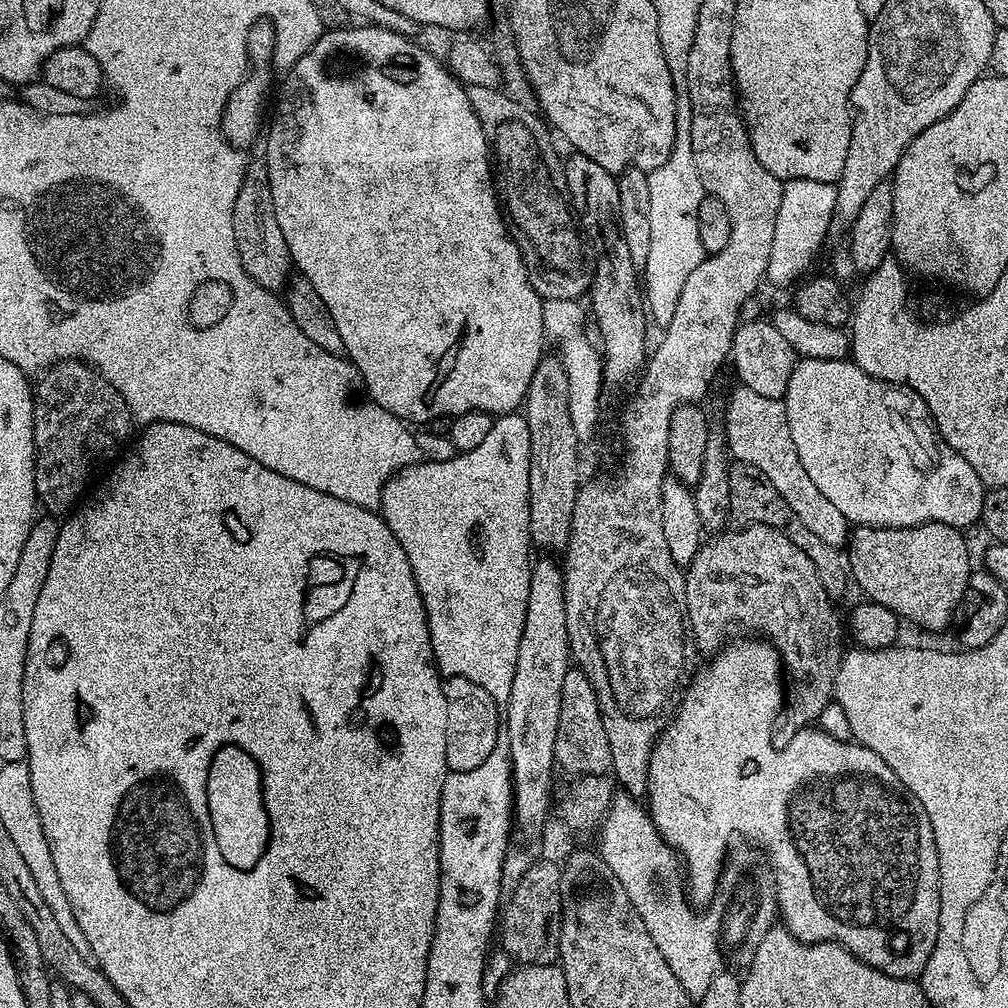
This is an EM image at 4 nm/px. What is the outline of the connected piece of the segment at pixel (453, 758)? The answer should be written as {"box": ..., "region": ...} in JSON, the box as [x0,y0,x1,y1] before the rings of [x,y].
{"box":[441,676,499,772],"region":[[[461,676],[445,677],[441,681],[443,698],[447,704],[446,762],[449,771],[465,772],[480,766],[490,756],[499,735],[499,705],[493,702],[490,694],[482,686]]]}

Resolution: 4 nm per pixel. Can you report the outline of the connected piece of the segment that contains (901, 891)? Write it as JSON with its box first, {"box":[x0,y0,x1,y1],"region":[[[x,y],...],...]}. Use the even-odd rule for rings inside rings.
{"box":[646,638,940,980],"region":[[[760,638],[752,639],[756,640],[740,640],[728,645],[715,656],[710,664],[706,665],[703,670],[695,676],[692,685],[690,685],[690,682],[683,689],[674,717],[669,721],[667,727],[660,733],[659,739],[652,748],[651,758],[648,760],[648,790],[646,793],[646,806],[649,811],[649,816],[652,817],[652,823],[655,825],[656,831],[659,833],[661,839],[670,848],[671,846],[676,848],[681,854],[679,857],[684,865],[689,899],[695,905],[700,904],[698,906],[704,906],[714,898],[719,887],[719,880],[727,857],[727,852],[730,850],[735,839],[741,838],[755,844],[765,844],[768,847],[768,852],[772,854],[772,861],[775,861],[776,873],[779,873],[780,898],[782,898],[784,914],[786,914],[786,918],[788,918],[788,922],[790,922],[790,926],[792,926],[794,932],[798,932],[802,938],[810,938],[810,940],[814,940],[814,938],[838,938],[838,940],[843,940],[845,944],[852,945],[852,948],[856,949],[856,952],[859,952],[860,956],[865,958],[865,960],[869,960],[870,967],[874,970],[878,970],[882,974],[886,974],[887,976],[902,978],[903,980],[910,980],[919,977],[920,973],[924,971],[924,967],[930,958],[930,954],[934,950],[934,942],[938,938],[938,922],[940,921],[940,867],[938,866],[937,846],[934,845],[933,830],[930,827],[930,820],[926,816],[926,810],[923,810],[922,804],[918,802],[918,798],[914,797],[907,781],[898,778],[898,774],[895,774],[894,770],[890,770],[890,766],[886,766],[886,762],[882,762],[882,758],[878,758],[878,754],[874,754],[874,750],[870,750],[864,744],[849,742],[847,740],[836,740],[830,735],[830,733],[821,731],[819,727],[804,726],[799,730],[793,731],[796,733],[793,734],[792,738],[782,748],[776,748],[774,740],[770,734],[770,728],[773,726],[780,712],[780,708],[782,712],[784,706],[784,672],[782,669],[782,661],[779,653],[772,644],[769,644],[767,641]],[[809,886],[812,886],[815,891],[812,894],[808,894]],[[825,910],[829,910],[834,914],[834,917],[824,918]]]}

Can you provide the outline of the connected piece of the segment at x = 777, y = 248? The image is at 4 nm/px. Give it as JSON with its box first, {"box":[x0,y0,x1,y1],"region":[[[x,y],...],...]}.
{"box":[767,179,837,288],"region":[[[790,179],[783,183],[782,203],[774,224],[773,249],[767,263],[767,283],[778,288],[795,285],[827,239],[829,220],[837,202],[836,184],[818,179]]]}

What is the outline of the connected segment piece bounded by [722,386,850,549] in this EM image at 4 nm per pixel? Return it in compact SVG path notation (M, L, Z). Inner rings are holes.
M736 386L728 396L722 423L731 459L762 470L770 486L774 486L774 490L786 498L786 506L798 514L798 522L802 522L802 526L808 527L817 538L822 538L826 546L843 549L850 535L850 522L842 510L838 510L838 506L834 506L834 502L825 498L822 490L810 482L810 474L802 470L798 450L794 450L794 438L790 438L790 422L786 418L783 399L766 398L755 390Z

